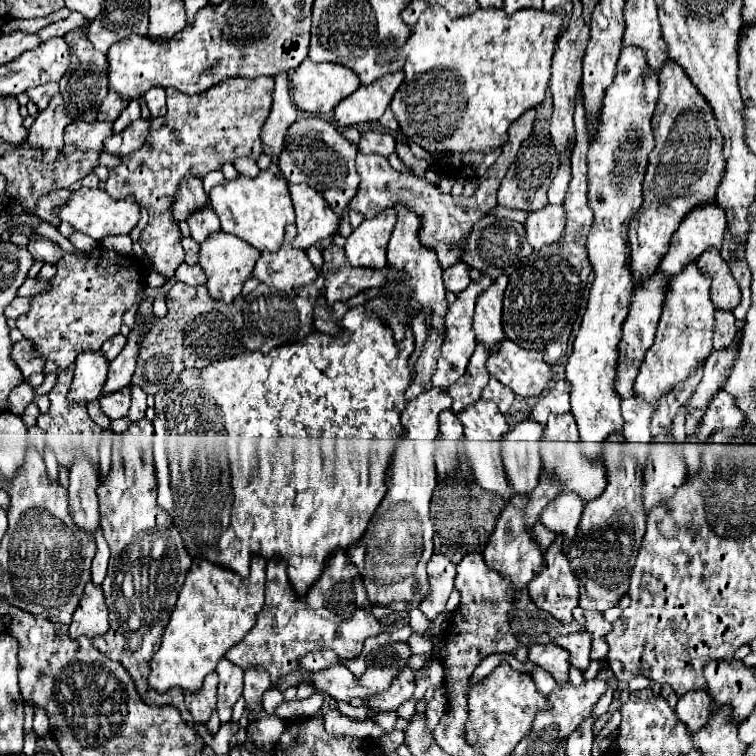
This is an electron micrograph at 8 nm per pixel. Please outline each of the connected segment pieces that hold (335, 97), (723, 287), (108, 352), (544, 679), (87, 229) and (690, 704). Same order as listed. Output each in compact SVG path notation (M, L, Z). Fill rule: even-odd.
M309 58L301 62L301 68L293 70L291 82L293 82L293 98L295 98L297 108L303 112L309 112L309 114L317 114L317 116L331 114L333 108L343 98L347 98L349 94L353 94L361 86L361 82L353 70L349 70L341 64L329 64L329 62L315 64Z
M709 248L697 260L701 272L711 278L711 300L717 310L735 310L741 302L741 290L731 274L729 264L721 258L719 250Z
M117 334L117 336L109 338L109 340L103 344L103 348L101 348L101 352L105 354L105 358L107 358L107 360L115 360L115 356L123 350L125 340L127 340L127 338L125 338L123 334Z
M533 668L533 670L531 670L531 678L533 678L535 686L539 688L539 692L545 694L545 696L549 696L549 694L553 692L553 688L557 686L555 680L553 680L545 670L541 670L541 668Z
M79 188L61 208L57 208L57 216L93 240L101 240L109 234L129 234L139 222L139 204L133 196L115 200L101 188Z
M705 690L687 692L675 706L675 716L687 726L689 732L697 732L711 716L711 696Z

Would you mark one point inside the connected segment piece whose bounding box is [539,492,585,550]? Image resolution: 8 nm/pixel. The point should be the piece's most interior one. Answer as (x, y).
(562, 515)

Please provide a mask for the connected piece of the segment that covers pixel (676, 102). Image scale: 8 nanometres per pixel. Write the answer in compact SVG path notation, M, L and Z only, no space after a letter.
M671 60L661 68L659 88L661 94L651 120L655 148L649 154L649 166L643 178L643 204L629 224L629 258L635 286L641 286L643 278L651 278L657 272L659 262L669 250L671 236L685 214L693 206L715 200L721 172L725 172L721 132L717 132L713 112L685 72Z

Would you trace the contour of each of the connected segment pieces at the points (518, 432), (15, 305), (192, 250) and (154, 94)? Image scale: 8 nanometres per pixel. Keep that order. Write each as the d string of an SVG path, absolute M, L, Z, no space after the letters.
M527 418L527 420L519 422L511 432L507 432L503 438L507 438L507 440L541 440L541 436L543 436L541 424Z
M17 296L17 298L5 308L5 316L17 320L21 314L25 314L25 312L29 310L29 304L31 304L31 298L19 298L19 296Z
M181 238L183 250L185 250L185 262L187 264L197 264L197 256L199 256L199 244L193 238Z
M151 88L149 92L145 92L143 98L149 106L151 118L165 116L165 112L167 112L167 108L165 108L165 88Z

